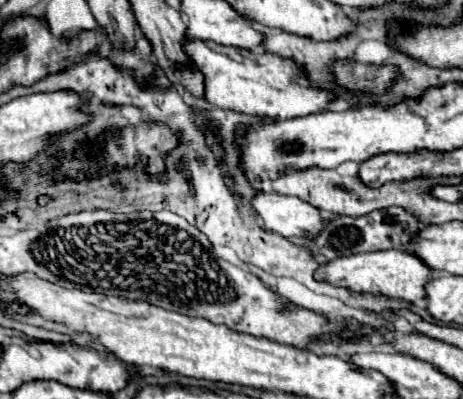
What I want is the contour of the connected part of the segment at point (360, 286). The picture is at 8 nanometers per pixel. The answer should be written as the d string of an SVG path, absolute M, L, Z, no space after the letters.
M392 249L328 261L324 267L320 267L320 275L316 275L316 279L326 279L336 287L346 287L352 291L382 293L392 299L404 299L416 303L426 297L426 285L434 279L434 275L436 273L416 253L406 249Z

